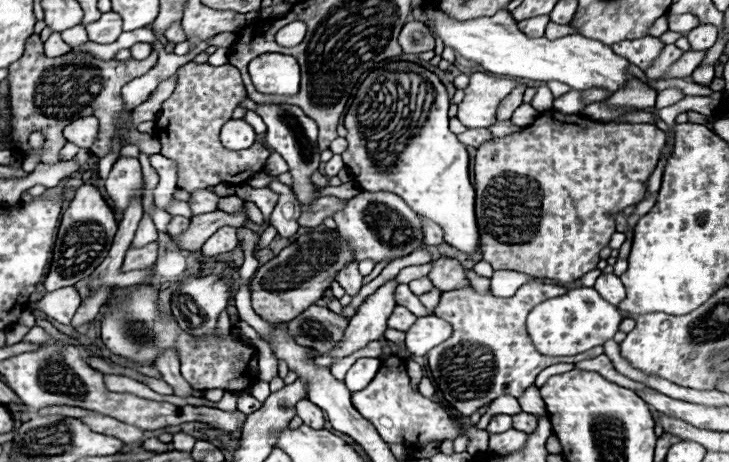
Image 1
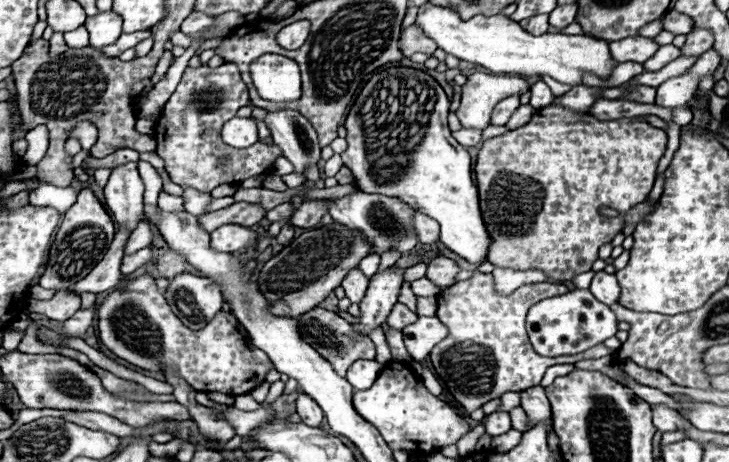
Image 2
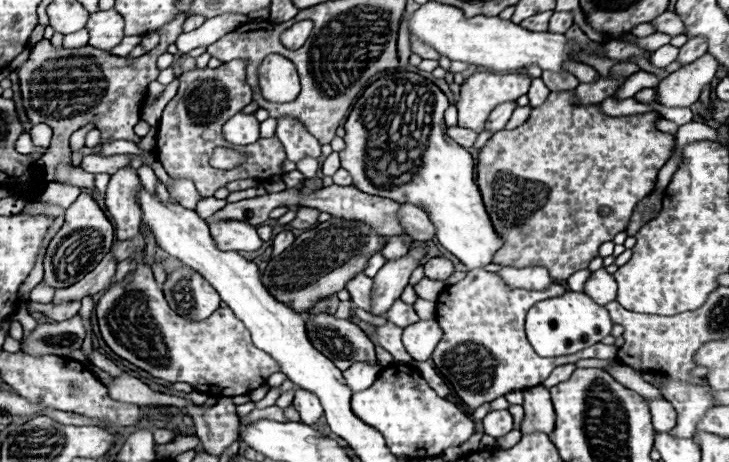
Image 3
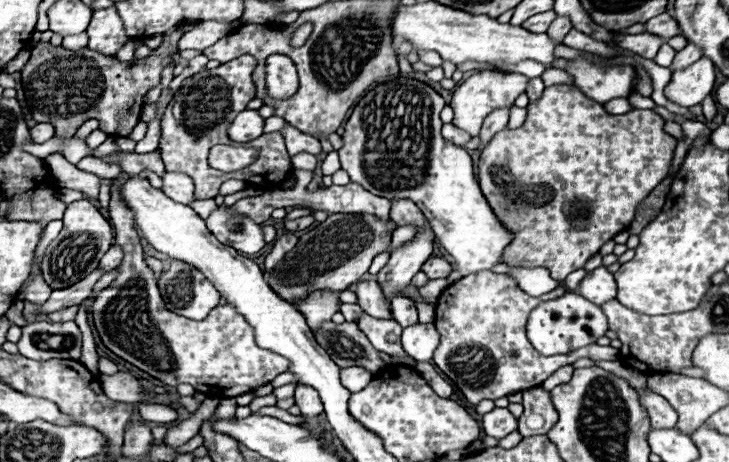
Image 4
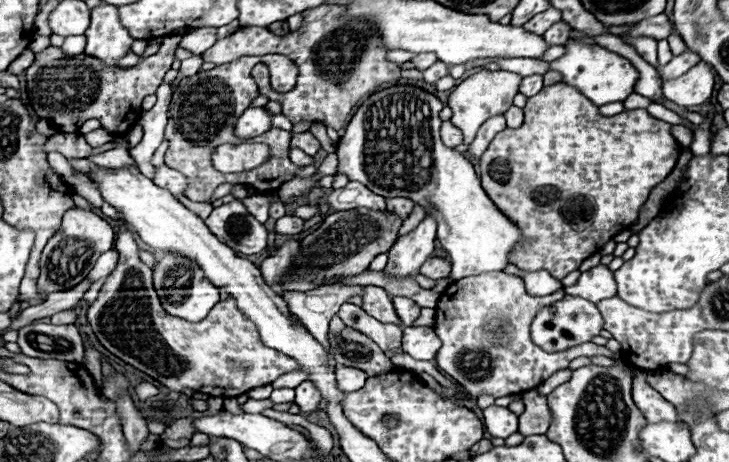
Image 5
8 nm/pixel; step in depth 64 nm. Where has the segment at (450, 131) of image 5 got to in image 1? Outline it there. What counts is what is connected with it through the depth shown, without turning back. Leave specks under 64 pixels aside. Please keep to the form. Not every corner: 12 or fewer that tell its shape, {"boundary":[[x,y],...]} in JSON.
{"boundary":[[466,130],[458,134],[464,146],[480,148],[486,140],[492,140],[490,132]]}

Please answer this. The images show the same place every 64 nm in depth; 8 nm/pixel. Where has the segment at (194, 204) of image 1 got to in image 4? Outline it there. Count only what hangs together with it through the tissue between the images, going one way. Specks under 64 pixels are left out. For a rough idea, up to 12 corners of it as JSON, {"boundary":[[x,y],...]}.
{"boundary":[[180,172],[162,174],[162,190],[190,204],[192,180]]}

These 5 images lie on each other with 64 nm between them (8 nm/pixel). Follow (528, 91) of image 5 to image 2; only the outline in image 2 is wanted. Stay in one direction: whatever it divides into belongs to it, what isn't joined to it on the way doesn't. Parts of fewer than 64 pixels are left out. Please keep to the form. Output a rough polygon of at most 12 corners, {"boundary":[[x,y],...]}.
{"boundary":[[542,80],[530,86],[530,104],[538,110],[552,102],[552,92]]}

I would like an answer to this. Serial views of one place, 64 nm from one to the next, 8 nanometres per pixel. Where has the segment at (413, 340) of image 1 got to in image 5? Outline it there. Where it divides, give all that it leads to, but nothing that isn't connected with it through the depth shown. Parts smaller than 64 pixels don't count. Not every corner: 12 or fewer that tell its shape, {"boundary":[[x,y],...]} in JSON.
{"boundary":[[406,326],[402,350],[416,360],[434,360],[440,340],[434,328]]}

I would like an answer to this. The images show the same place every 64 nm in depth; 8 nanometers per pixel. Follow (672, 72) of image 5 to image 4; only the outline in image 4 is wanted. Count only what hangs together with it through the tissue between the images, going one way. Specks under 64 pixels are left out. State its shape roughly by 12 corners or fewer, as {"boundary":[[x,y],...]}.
{"boundary":[[688,44],[676,54],[670,70],[684,70],[702,58],[700,48]]}

